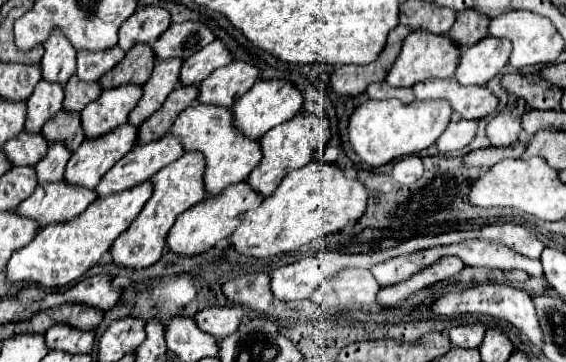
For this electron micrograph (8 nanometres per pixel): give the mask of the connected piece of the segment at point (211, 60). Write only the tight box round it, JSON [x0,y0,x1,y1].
[180,39,232,87]

